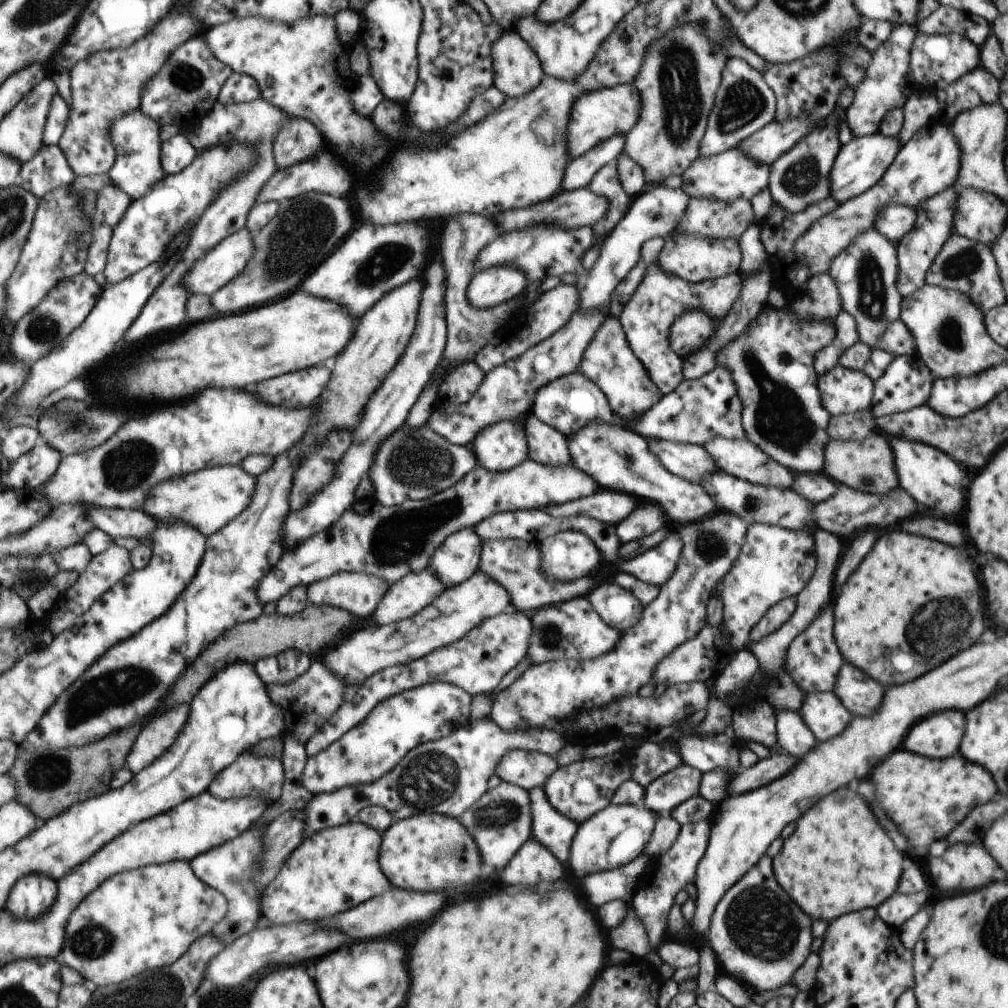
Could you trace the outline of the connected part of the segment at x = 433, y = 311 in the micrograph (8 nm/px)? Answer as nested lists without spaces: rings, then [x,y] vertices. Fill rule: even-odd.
[[[442,260],[432,262],[428,266],[428,270],[424,272],[424,276],[426,276],[426,282],[423,282],[423,285],[426,288],[424,288],[424,296],[421,300],[422,306],[418,312],[414,334],[406,346],[406,352],[402,354],[402,358],[398,360],[394,370],[390,370],[390,374],[386,376],[382,386],[374,392],[374,398],[370,398],[370,402],[366,404],[362,420],[354,428],[354,432],[351,432],[350,448],[346,450],[346,454],[338,462],[338,466],[334,470],[334,478],[330,480],[330,484],[326,484],[302,510],[290,511],[286,517],[286,522],[282,526],[282,532],[284,532],[282,546],[285,550],[291,550],[294,546],[297,547],[308,538],[312,538],[314,534],[328,530],[352,506],[352,503],[355,502],[355,488],[367,476],[370,466],[374,464],[374,454],[378,452],[378,446],[386,438],[390,438],[390,434],[398,431],[398,428],[408,418],[410,409],[422,394],[422,390],[433,378],[434,372],[441,362],[447,341],[444,262]]]

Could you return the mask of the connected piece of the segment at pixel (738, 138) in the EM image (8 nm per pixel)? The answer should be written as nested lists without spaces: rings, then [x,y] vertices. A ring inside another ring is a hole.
[[[729,57],[722,72],[722,82],[714,96],[699,156],[710,156],[736,147],[742,140],[774,121],[776,97],[766,84],[763,73],[738,57]]]

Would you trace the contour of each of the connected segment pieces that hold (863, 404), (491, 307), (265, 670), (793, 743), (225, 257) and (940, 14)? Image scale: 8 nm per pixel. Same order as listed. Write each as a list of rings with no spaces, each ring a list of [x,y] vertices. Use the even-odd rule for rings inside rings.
[[[840,364],[818,381],[822,406],[835,417],[868,410],[874,389],[874,381],[864,371]]]
[[[493,266],[478,271],[470,281],[466,298],[470,306],[483,311],[495,311],[518,296],[528,280],[522,270],[514,266]]]
[[[288,649],[276,656],[261,658],[254,663],[254,667],[257,668],[258,675],[265,685],[290,684],[310,668],[312,661],[304,652]]]
[[[778,710],[778,748],[784,748],[792,756],[802,756],[816,746],[814,734],[800,718],[800,710]]]
[[[246,227],[224,238],[212,252],[202,254],[192,264],[184,276],[186,290],[190,294],[214,294],[246,266],[254,248],[254,234]]]
[[[940,5],[928,18],[919,21],[918,31],[932,35],[961,34],[980,48],[990,36],[991,24],[981,16]]]

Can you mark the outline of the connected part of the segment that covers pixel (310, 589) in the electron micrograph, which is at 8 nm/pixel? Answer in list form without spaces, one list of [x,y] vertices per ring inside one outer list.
[[[342,571],[307,586],[307,600],[312,605],[333,606],[348,610],[359,620],[368,620],[376,612],[391,585],[378,576],[354,571]]]

